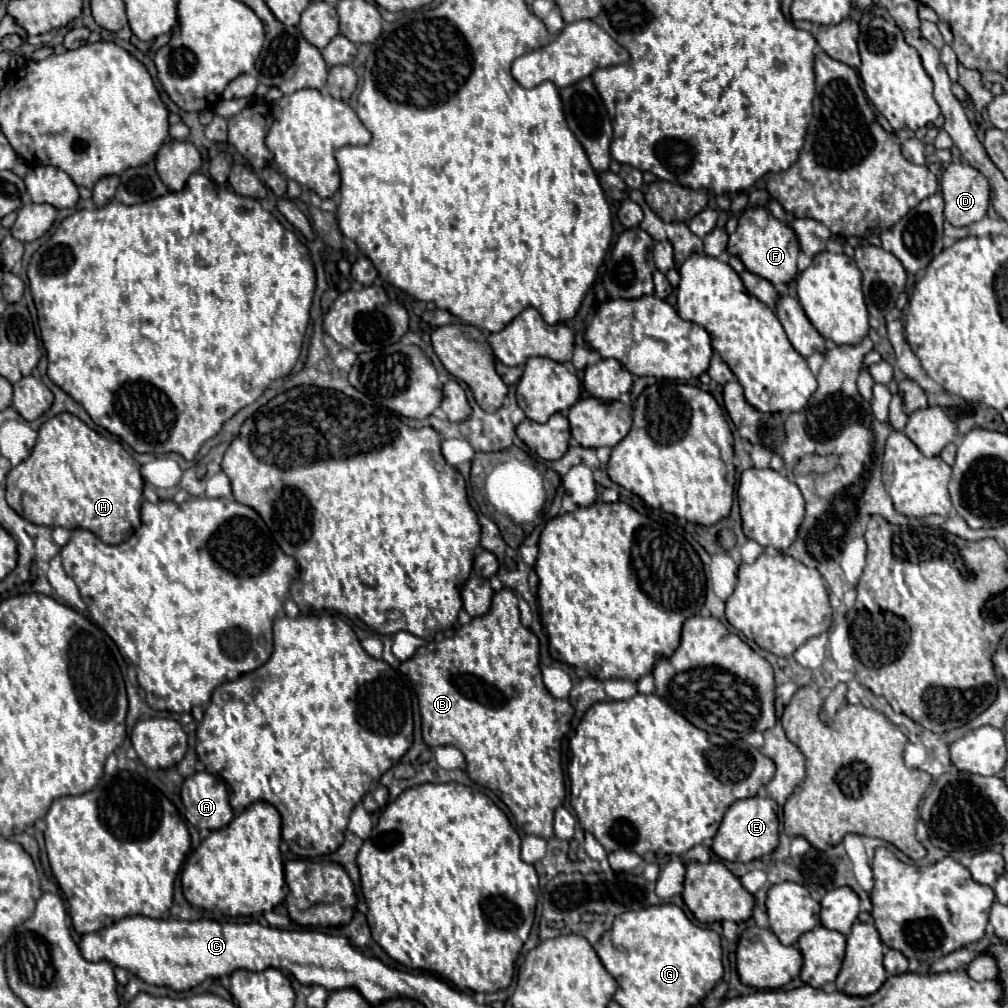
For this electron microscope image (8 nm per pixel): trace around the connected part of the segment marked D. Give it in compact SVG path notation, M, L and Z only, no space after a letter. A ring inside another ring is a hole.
M950 164L940 180L944 218L952 226L970 226L986 216L990 186L982 172L970 164Z

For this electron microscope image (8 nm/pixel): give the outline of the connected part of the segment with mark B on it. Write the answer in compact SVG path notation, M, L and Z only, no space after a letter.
M504 588L500 592L494 594L492 598L492 608L488 614L484 616L478 616L478 618L472 618L470 624L466 626L460 626L456 630L456 634L452 638L444 638L440 642L432 640L432 642L426 642L418 652L416 656L412 656L410 660L402 662L400 664L400 672L404 676L408 676L416 688L416 696L418 696L418 706L420 706L420 714L422 714L422 738L428 746L442 746L442 744L450 744L450 746L456 746L458 750L462 750L462 754L466 756L466 770L468 770L468 776L492 790L506 806L508 810L512 812L514 820L516 820L516 826L518 830L522 830L524 834L534 834L534 836L540 836L544 840L552 838L554 836L554 828L552 828L552 820L554 820L554 810L558 806L562 806L564 802L564 794L566 794L566 788L564 788L564 774L562 774L562 766L560 766L560 740L562 736L570 730L570 720L572 720L572 714L574 714L574 708L570 706L568 700L558 700L554 698L544 682L542 682L542 674L540 674L540 668L538 668L538 638L520 624L520 610L518 610L518 598L516 594L510 590L510 588Z

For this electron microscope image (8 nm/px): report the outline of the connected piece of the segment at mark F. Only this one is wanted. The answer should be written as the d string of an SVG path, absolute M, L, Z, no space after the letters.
M750 210L744 212L738 220L738 228L734 234L730 234L730 242L728 242L728 248L726 248L728 254L732 256L738 256L746 270L750 270L752 274L760 276L760 278L766 278L768 282L772 282L774 286L776 284L786 284L790 280L796 278L798 274L798 268L796 268L796 258L798 258L798 242L796 242L796 236L794 232L780 220L776 220L774 216L770 216L768 224L764 228L756 226L750 218Z

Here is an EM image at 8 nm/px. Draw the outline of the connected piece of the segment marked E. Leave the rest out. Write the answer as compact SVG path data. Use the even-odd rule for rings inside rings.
M752 796L734 802L722 818L722 824L712 838L712 852L728 862L750 862L770 854L778 846L778 816L772 798Z

